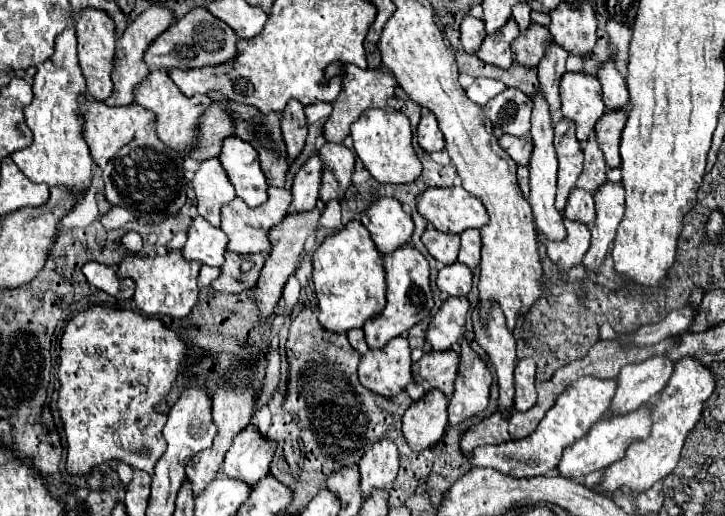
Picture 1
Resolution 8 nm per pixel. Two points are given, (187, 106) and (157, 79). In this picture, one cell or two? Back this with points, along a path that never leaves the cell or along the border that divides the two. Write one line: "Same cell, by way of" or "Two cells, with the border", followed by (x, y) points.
Same cell, by way of (167, 103)

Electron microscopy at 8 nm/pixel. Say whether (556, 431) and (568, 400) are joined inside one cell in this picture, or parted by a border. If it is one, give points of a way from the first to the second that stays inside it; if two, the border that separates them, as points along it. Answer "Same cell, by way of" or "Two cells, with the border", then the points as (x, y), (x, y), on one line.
Same cell, by way of (560, 428)

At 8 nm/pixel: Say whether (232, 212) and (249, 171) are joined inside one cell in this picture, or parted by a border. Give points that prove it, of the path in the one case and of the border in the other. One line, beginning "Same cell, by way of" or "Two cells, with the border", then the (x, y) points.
Two cells, with the border (236, 196), (243, 199), (243, 201), (247, 203), (249, 207), (259, 207), (259, 205), (262, 205), (263, 203), (267, 202), (267, 191), (270, 186)

